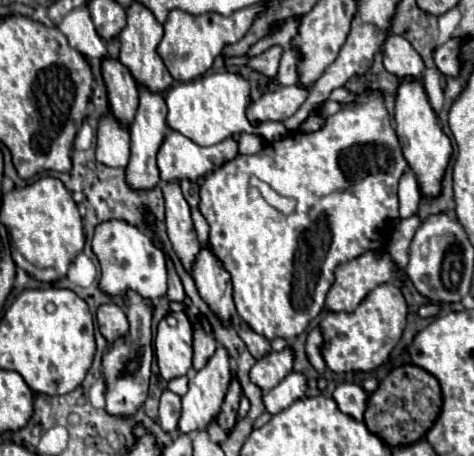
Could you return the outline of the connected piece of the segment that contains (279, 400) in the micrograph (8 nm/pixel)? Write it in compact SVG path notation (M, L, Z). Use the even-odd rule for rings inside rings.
M298 371L288 373L286 379L282 379L276 387L262 393L264 411L270 415L276 415L276 413L288 409L294 401L306 397L306 389L308 389L308 381L302 373L298 373Z

